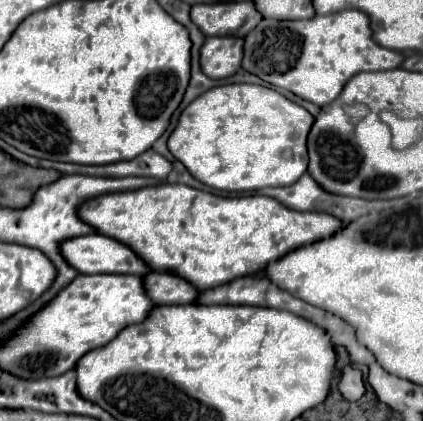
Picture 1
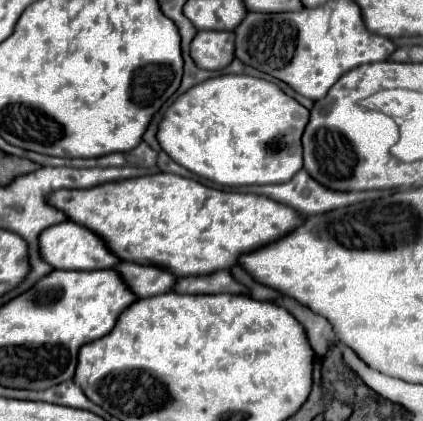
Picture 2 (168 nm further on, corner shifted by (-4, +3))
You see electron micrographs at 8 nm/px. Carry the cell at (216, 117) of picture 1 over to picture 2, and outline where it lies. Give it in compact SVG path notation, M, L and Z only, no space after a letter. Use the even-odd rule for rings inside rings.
M221 75L221 77L213 77L213 79L207 79L203 81L201 85L195 85L193 89L189 89L187 93L183 93L165 113L163 121L159 123L159 133L157 133L157 139L163 147L163 151L179 165L183 165L185 169L189 169L191 173L203 177L203 179L209 179L217 185L225 185L225 187L241 187L241 185L265 185L265 183L285 183L289 181L301 167L303 167L303 147L301 147L301 135L303 135L303 129L309 121L309 111L299 105L293 97L285 95L275 83L271 81L265 81L265 79L257 79L257 77L251 77L251 75Z

